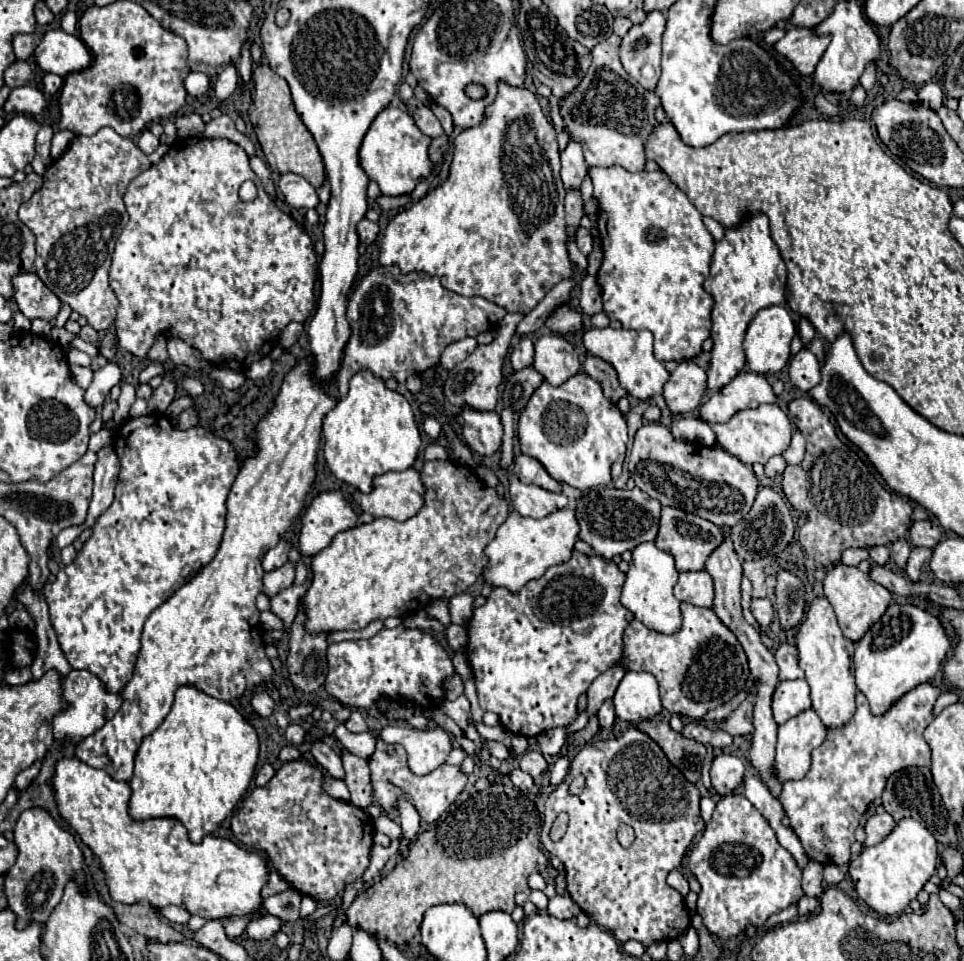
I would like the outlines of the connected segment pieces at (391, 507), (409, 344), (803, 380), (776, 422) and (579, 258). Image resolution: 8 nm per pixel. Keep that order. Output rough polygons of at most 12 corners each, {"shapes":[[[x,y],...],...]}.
{"shapes":[[[386,472],[354,494],[376,518],[404,522],[422,508],[420,472]],[[376,266],[348,300],[338,372],[400,384],[506,310]],[[804,348],[790,360],[792,384],[804,392],[822,380],[820,362]],[[776,404],[710,424],[744,464],[766,464],[790,446],[792,424]],[[570,238],[570,260],[586,270],[588,260],[586,256],[576,248],[574,238]]]}

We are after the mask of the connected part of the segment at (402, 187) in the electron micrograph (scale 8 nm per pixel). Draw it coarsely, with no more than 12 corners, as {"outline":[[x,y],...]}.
{"outline":[[394,106],[372,122],[360,164],[384,196],[432,176],[412,116]]}

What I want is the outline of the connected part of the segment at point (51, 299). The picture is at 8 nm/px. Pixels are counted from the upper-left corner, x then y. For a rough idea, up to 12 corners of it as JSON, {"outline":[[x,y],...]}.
{"outline":[[34,272],[14,278],[14,300],[28,318],[52,322],[60,312]]}

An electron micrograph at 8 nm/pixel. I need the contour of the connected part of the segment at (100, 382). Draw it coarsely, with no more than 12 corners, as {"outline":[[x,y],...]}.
{"outline":[[108,362],[94,372],[84,398],[100,408],[112,386],[122,382],[122,370]]}

